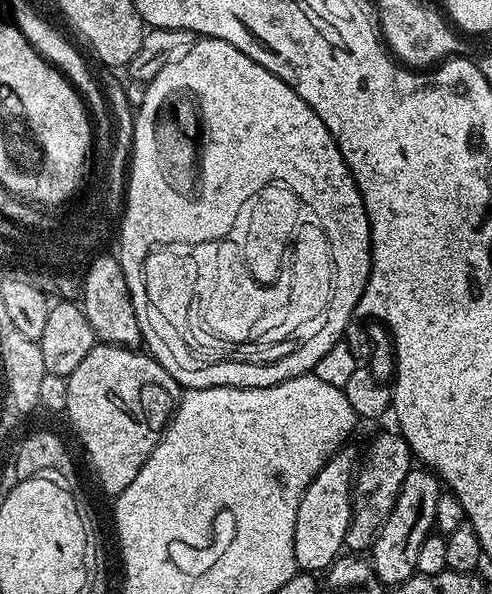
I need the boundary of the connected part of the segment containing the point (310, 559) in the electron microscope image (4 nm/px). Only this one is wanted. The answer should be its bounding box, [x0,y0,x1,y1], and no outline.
[294,449,356,573]

